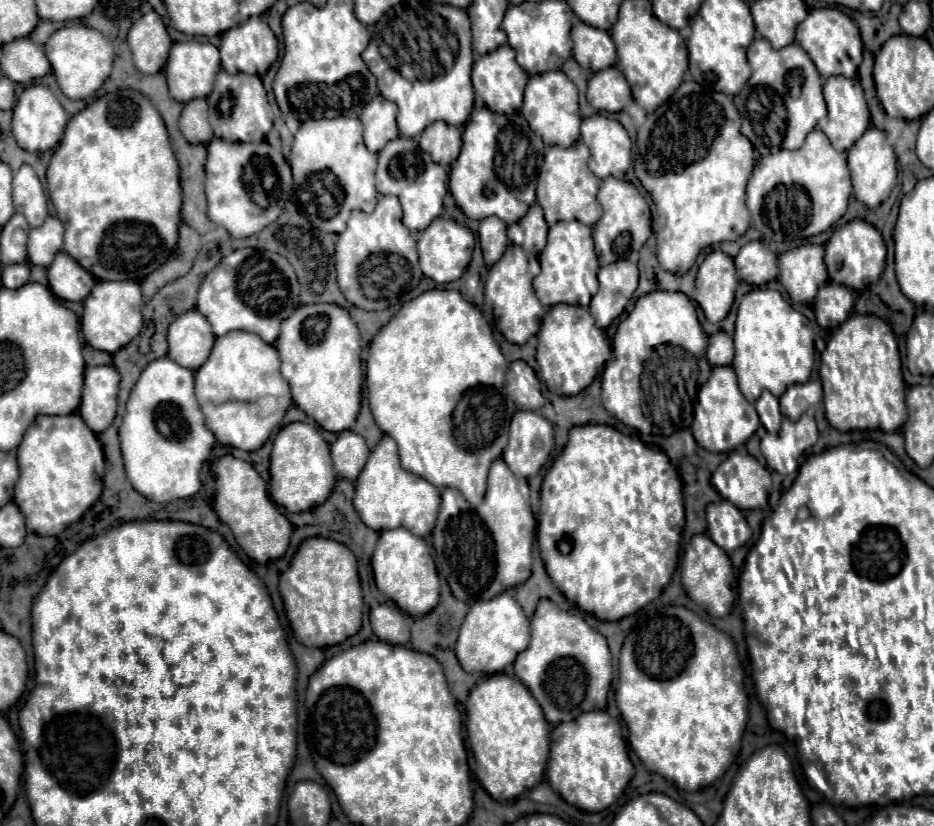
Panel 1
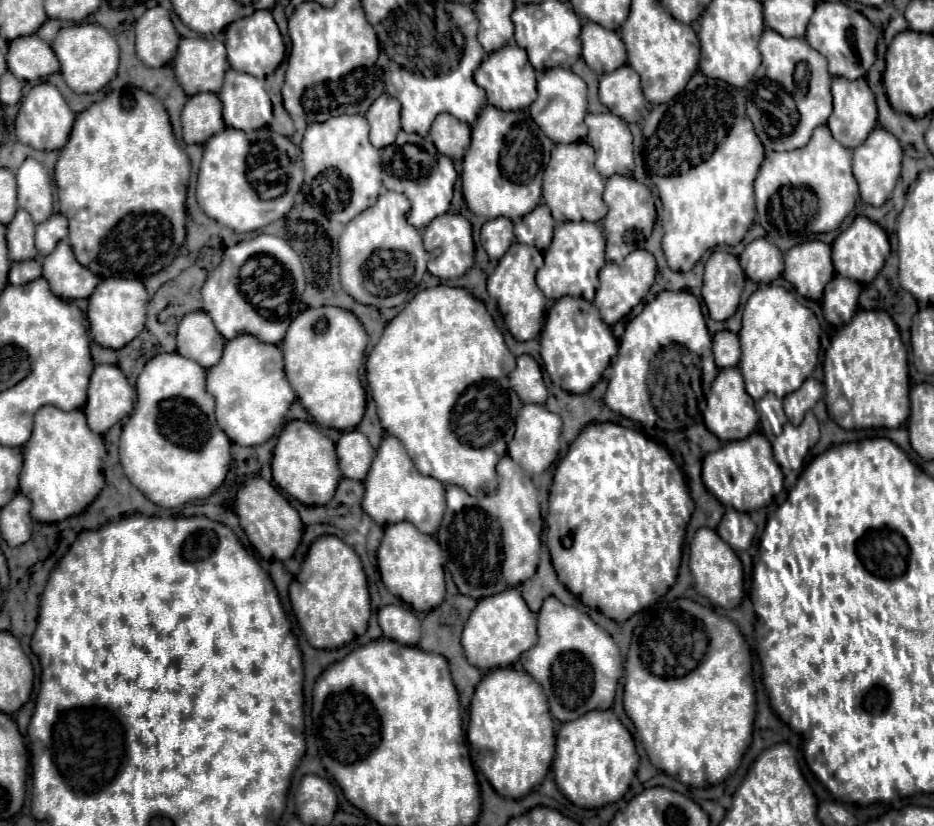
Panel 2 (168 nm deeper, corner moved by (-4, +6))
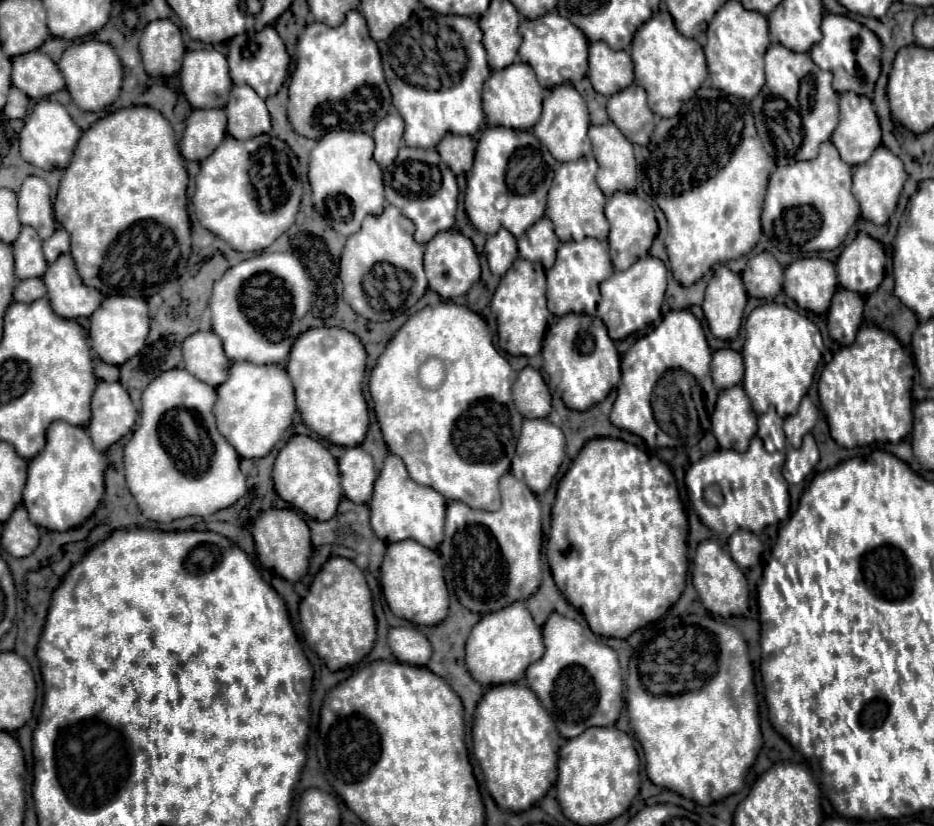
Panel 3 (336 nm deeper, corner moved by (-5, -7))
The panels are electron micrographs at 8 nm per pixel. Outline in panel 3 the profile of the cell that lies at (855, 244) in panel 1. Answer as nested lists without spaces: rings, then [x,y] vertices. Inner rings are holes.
[[[859,233],[837,259],[837,277],[843,289],[869,295],[883,281],[885,251],[879,241]]]

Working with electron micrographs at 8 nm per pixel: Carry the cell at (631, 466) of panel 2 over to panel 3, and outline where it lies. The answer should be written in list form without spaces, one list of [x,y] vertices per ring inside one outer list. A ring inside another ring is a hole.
[[[609,437],[591,439],[579,451],[579,455],[571,463],[565,477],[559,481],[557,497],[555,497],[555,503],[553,503],[553,509],[551,509],[551,517],[553,517],[553,525],[551,525],[551,533],[549,533],[549,541],[547,541],[547,559],[549,559],[551,571],[553,571],[553,579],[559,587],[559,591],[565,595],[565,599],[585,615],[589,627],[597,635],[621,637],[621,639],[629,637],[639,627],[663,617],[671,609],[671,605],[679,599],[679,595],[683,593],[685,579],[687,579],[687,555],[685,553],[687,553],[687,536],[689,533],[688,514],[682,502],[679,501],[677,483],[675,483],[675,477],[673,477],[671,469],[661,459],[657,459],[655,455],[653,455],[653,461],[651,461],[651,457],[645,451],[641,451],[635,445],[625,443],[621,439],[609,439]]]

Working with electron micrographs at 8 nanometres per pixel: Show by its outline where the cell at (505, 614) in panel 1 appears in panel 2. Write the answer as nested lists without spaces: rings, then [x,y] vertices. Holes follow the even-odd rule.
[[[510,588],[490,598],[478,600],[478,606],[466,620],[462,632],[462,648],[466,660],[480,670],[510,666],[520,658],[522,652],[530,650],[536,642],[536,614],[530,612],[518,588]]]

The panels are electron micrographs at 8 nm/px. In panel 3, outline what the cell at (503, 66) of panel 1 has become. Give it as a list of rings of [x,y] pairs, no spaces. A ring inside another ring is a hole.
[[[515,61],[501,71],[493,71],[483,87],[483,111],[489,125],[501,125],[511,129],[529,129],[539,121],[543,91],[537,83],[535,71],[527,63]]]

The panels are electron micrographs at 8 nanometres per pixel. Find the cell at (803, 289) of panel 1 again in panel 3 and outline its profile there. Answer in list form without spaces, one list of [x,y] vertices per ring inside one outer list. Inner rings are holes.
[[[821,257],[797,259],[785,269],[783,291],[801,309],[821,315],[829,309],[831,297],[837,291],[835,265]]]

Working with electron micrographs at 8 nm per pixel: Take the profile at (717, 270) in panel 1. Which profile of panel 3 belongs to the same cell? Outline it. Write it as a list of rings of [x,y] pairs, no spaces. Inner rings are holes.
[[[719,265],[707,285],[703,313],[717,339],[735,339],[743,321],[747,293],[743,281],[729,267]]]

